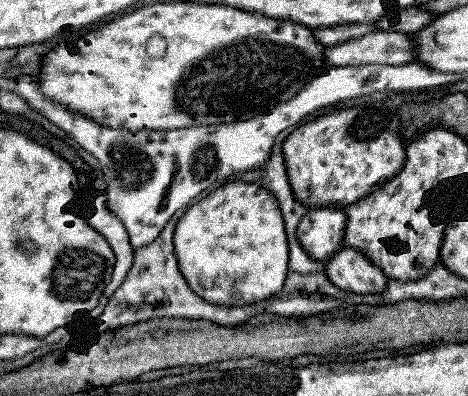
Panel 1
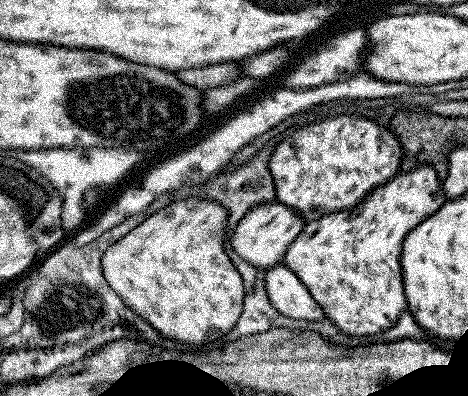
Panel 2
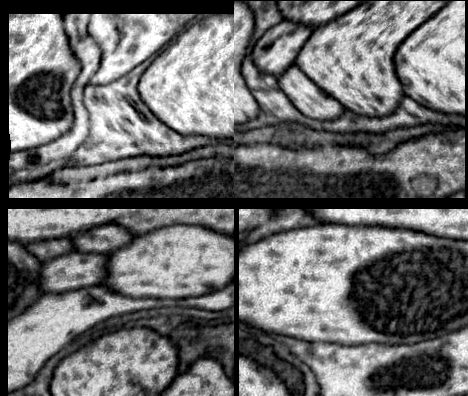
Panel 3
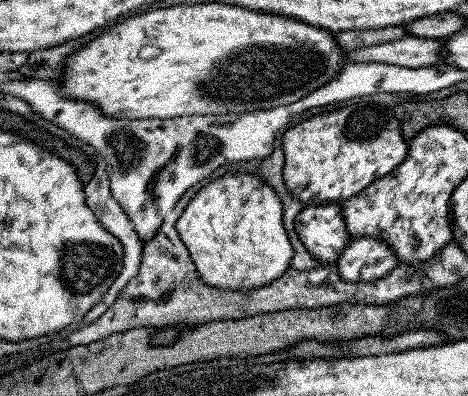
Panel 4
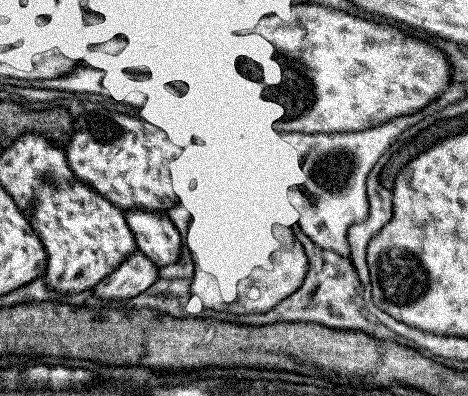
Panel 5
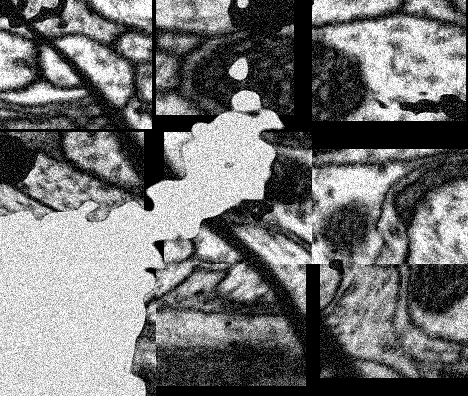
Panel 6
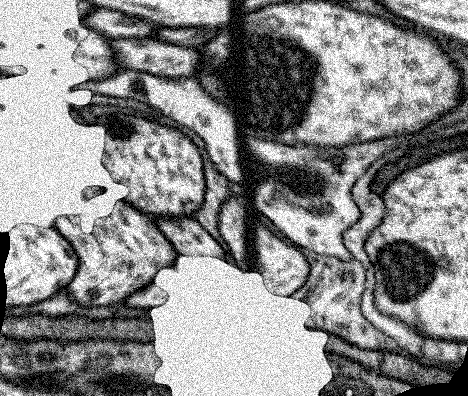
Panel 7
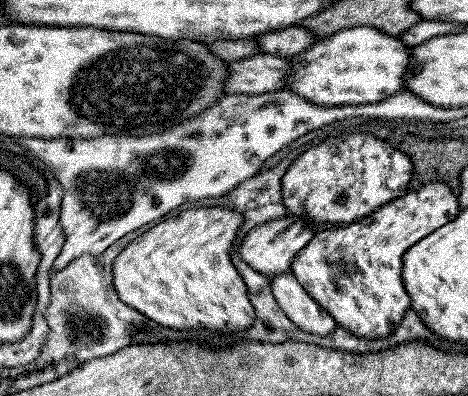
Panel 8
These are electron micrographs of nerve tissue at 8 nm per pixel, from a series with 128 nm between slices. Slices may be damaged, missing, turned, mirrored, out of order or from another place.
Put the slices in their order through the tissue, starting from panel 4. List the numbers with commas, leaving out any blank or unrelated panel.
4, 1, 5, 7, 3, 6, 8, 2

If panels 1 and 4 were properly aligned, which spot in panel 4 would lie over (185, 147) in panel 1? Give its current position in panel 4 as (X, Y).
(186, 135)

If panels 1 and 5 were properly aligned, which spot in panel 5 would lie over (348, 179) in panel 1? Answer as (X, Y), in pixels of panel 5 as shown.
(119, 179)

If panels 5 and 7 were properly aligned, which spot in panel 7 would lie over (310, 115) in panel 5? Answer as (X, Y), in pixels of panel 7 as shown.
(282, 119)

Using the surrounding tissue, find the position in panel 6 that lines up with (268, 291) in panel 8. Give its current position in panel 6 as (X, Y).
(201, 271)

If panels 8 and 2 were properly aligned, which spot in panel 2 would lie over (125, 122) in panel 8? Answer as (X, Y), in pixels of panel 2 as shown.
(144, 142)

